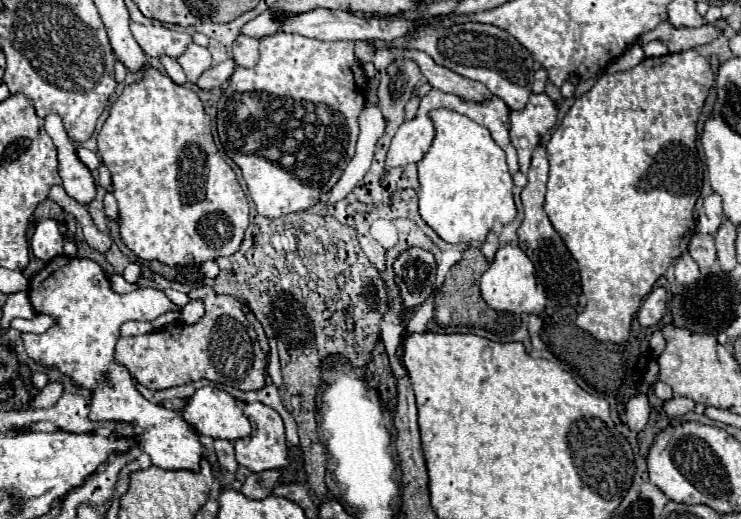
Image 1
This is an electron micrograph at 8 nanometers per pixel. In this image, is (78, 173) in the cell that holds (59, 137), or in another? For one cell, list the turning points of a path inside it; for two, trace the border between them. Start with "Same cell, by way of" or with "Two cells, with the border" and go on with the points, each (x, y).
Same cell, by way of (66, 156)

